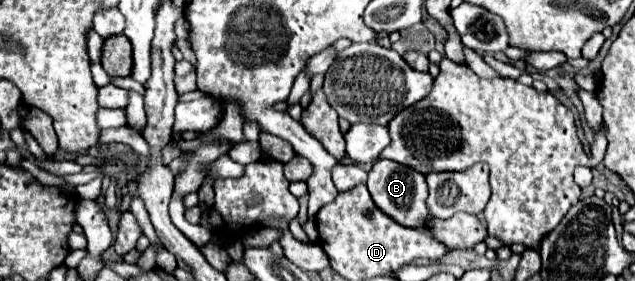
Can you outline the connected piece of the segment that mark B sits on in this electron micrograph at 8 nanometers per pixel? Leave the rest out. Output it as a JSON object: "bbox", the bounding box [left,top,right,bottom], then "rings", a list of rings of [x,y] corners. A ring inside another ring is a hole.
{"bbox":[367,160,429,228],"rings":[[[379,160],[373,164],[371,172],[369,172],[369,180],[367,180],[367,188],[371,192],[373,202],[385,212],[389,214],[393,220],[401,222],[403,226],[409,228],[423,228],[425,220],[429,216],[427,210],[427,182],[425,176],[421,176],[417,170],[403,166],[399,162],[393,160]]]}

